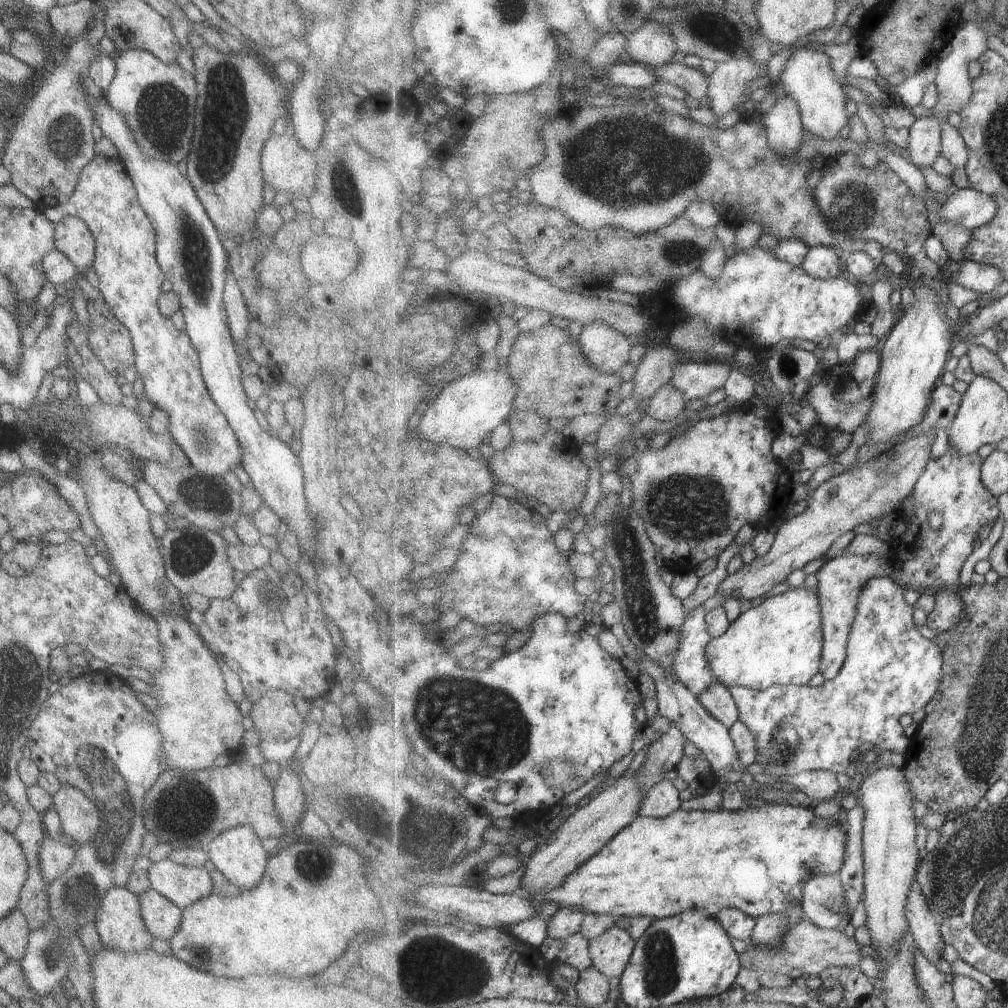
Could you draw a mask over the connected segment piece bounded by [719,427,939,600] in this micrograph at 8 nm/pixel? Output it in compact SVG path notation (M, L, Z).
M931 427L918 437L899 443L889 455L873 457L853 472L844 471L821 483L802 513L776 527L776 539L769 554L757 556L754 561L744 564L741 570L729 574L720 584L719 593L747 600L765 596L774 591L777 584L785 582L795 570L824 556L845 532L889 513L897 514L899 504L914 492L918 480L931 462L937 428Z

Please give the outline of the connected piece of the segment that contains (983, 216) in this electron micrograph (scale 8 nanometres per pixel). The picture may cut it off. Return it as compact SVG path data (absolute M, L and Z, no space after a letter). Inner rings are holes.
M959 189L941 204L944 217L949 224L974 230L987 224L998 211L998 202L985 193L972 189Z

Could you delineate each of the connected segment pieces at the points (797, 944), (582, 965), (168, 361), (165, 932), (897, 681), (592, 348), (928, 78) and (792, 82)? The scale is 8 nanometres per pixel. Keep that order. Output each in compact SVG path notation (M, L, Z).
M805 918L799 921L778 949L760 947L755 943L747 943L745 952L740 954L742 968L754 970L756 973L774 972L788 975L791 970L801 970L805 975L821 974L827 967L840 966L855 968L863 960L861 945L853 938L847 938L839 929L824 929Z
M580 932L565 940L548 937L543 942L540 950L543 958L546 958L552 964L565 962L571 967L575 967L579 972L582 972L593 966L589 942L590 940L585 938Z
M96 155L80 170L75 188L65 202L54 207L43 208L44 217L56 223L65 215L79 218L89 229L94 240L94 255L91 266L97 276L97 292L110 308L113 316L127 329L134 350L135 370L143 384L144 397L156 409L167 413L167 434L183 451L195 471L209 476L221 477L240 464L240 446L229 428L223 414L208 396L200 375L199 361L184 330L178 330L169 317L164 317L157 308L156 300L162 293L161 282L165 279L154 255L155 234L145 218L143 210L135 202L135 192L124 164L117 157Z
M149 888L138 898L140 915L152 938L169 940L179 926L182 910Z
M873 577L872 580L867 582L866 586L862 588L862 593L858 598L858 616L855 617L853 630L850 632L847 660L843 665L842 671L839 672L834 679L825 680L824 683L818 687L809 685L773 685L760 691L740 686L729 687L739 707L739 721L747 725L756 736L759 754L759 757L756 758L756 762L764 766L764 772L761 777L769 775L773 777L783 777L789 774L799 774L803 771L845 772L845 770L849 768L849 764L853 763L858 751L868 746L881 751L890 750L903 754L907 752L907 749L911 746L911 741L910 738L905 736L905 732L903 732L904 727L899 724L899 718L905 716L905 714L915 714L917 710L925 708L930 704L931 700L933 700L935 694L938 693L939 686L942 685L944 656L942 655L941 647L935 644L935 641L925 638L921 632L917 631L917 624L915 623L915 618L913 618L913 605L909 605L909 602L905 600L903 589L904 588L899 583L896 583L889 577Z
M599 321L583 326L578 340L582 346L582 351L588 356L594 367L597 367L603 373L617 374L629 362L631 346L636 339L623 334L608 322Z
M931 62L927 66L923 66L911 78L892 87L892 92L900 98L902 106L907 109L915 108L917 105L921 105L926 88L935 82L935 76L937 76L937 68Z
M807 44L792 50L790 57L785 62L779 81L786 94L798 102L804 129L817 135L822 142L825 139L838 137L839 129L847 127L850 119L847 116L847 96L843 92L837 72L833 70L835 64L831 56L823 53L821 46L817 50Z

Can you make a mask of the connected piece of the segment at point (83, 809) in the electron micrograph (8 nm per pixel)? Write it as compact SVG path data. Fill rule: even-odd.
M60 779L59 788L52 794L51 808L57 812L60 832L73 840L73 848L89 842L98 832L98 808L85 793L73 788L64 779Z

